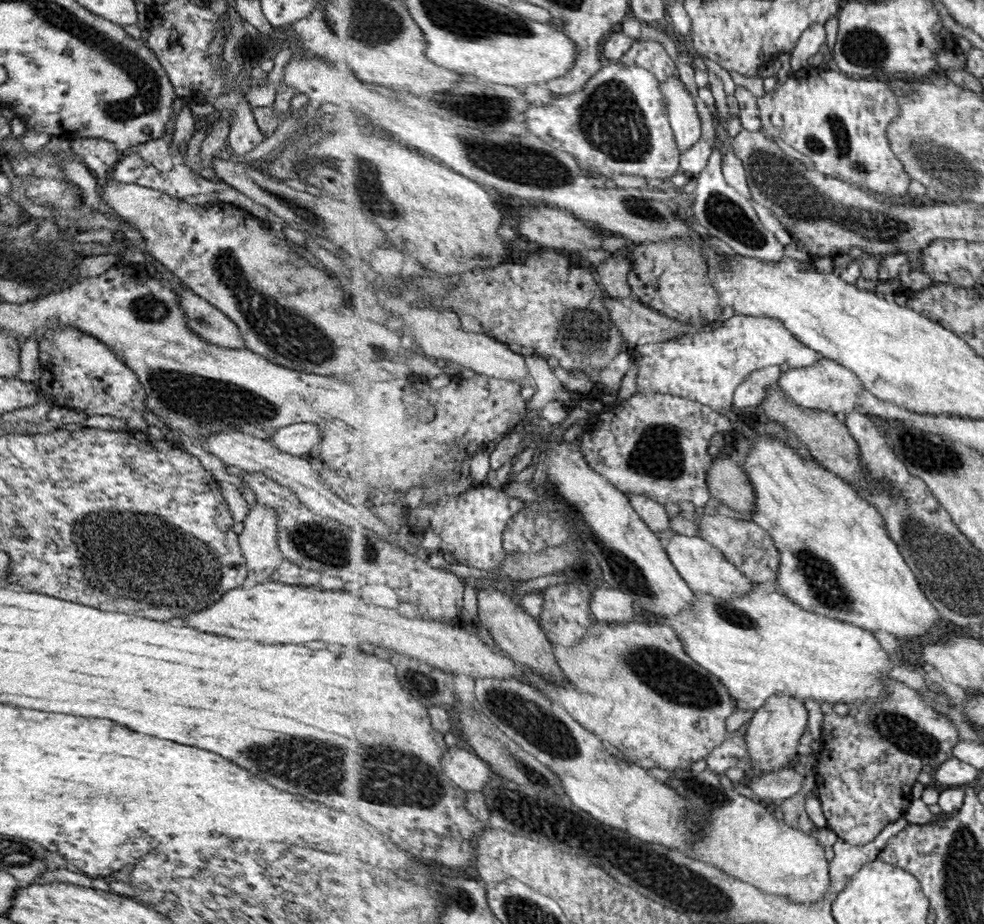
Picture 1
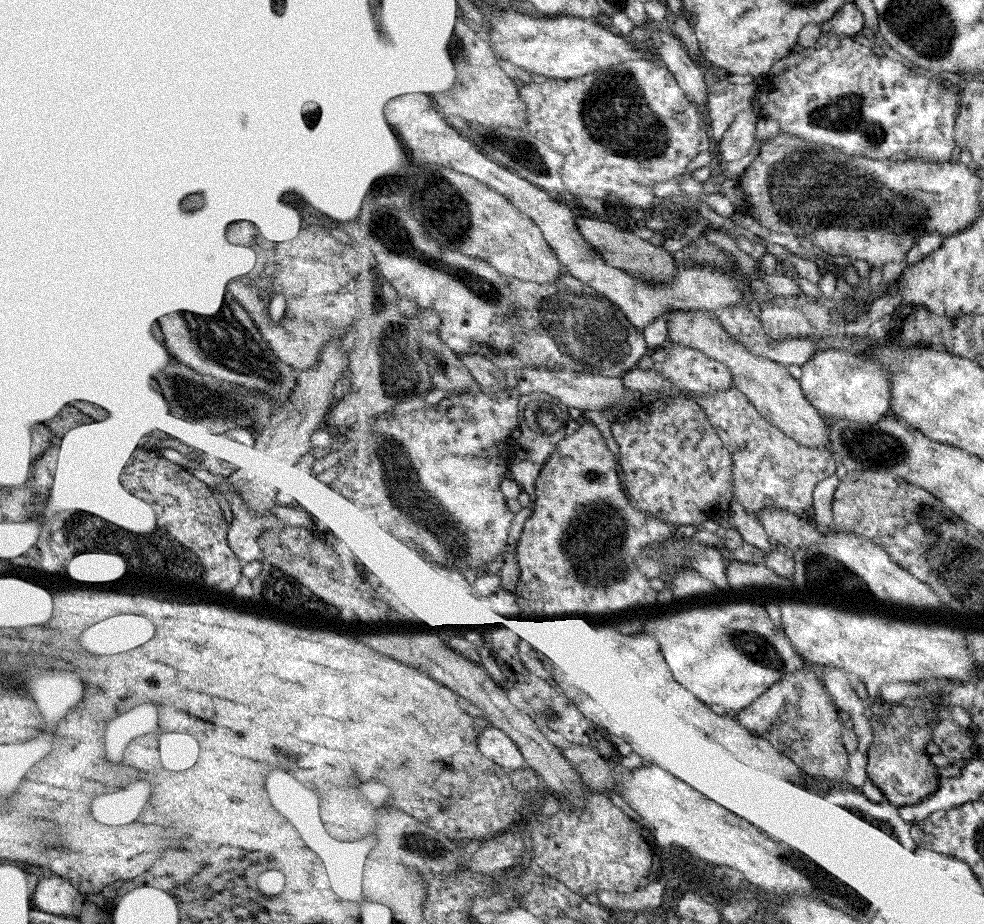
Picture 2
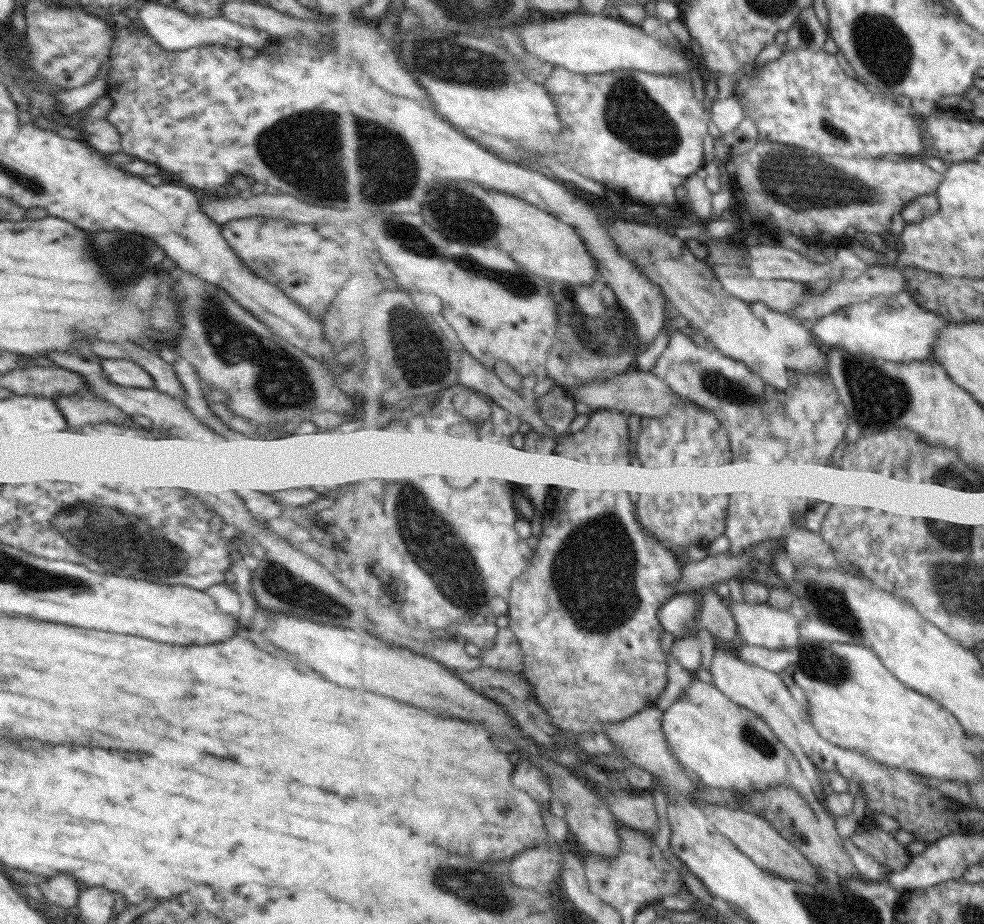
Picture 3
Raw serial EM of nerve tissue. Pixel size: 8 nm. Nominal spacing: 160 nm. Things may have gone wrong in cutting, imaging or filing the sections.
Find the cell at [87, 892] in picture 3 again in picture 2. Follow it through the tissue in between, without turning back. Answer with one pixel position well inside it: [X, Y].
[57, 896]

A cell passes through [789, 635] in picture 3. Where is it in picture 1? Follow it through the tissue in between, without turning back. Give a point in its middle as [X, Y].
[701, 562]

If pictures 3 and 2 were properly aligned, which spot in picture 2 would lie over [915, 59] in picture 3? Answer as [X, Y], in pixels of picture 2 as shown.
[969, 40]

